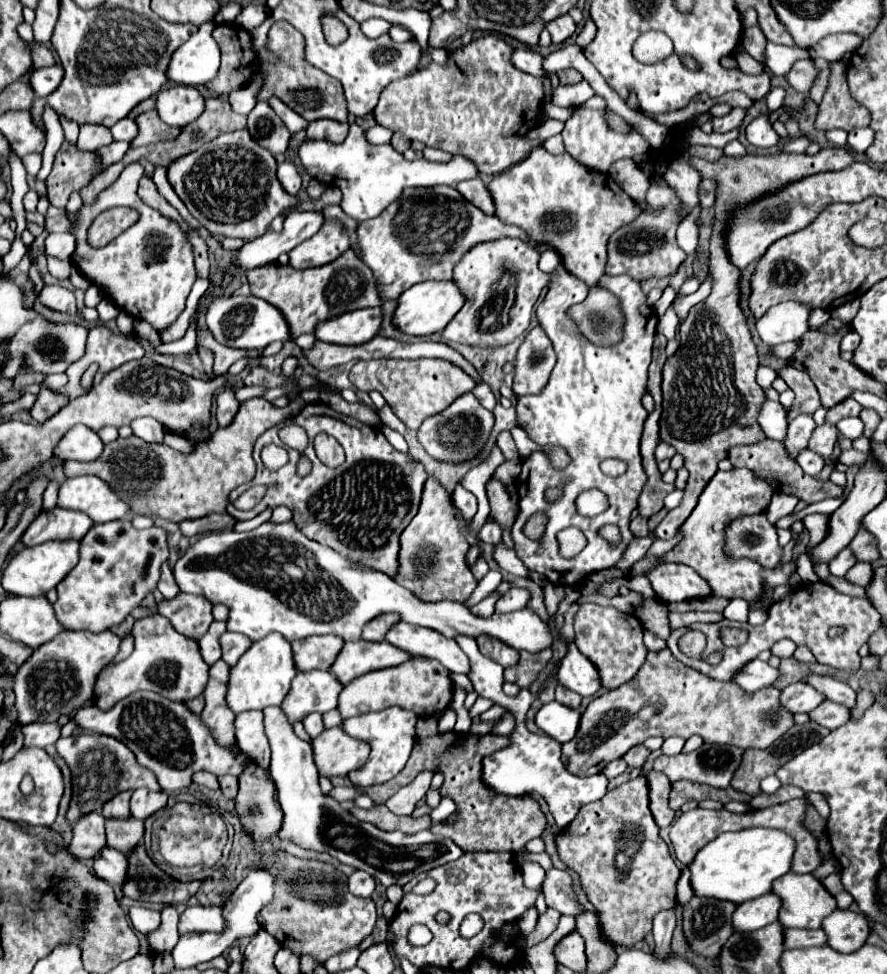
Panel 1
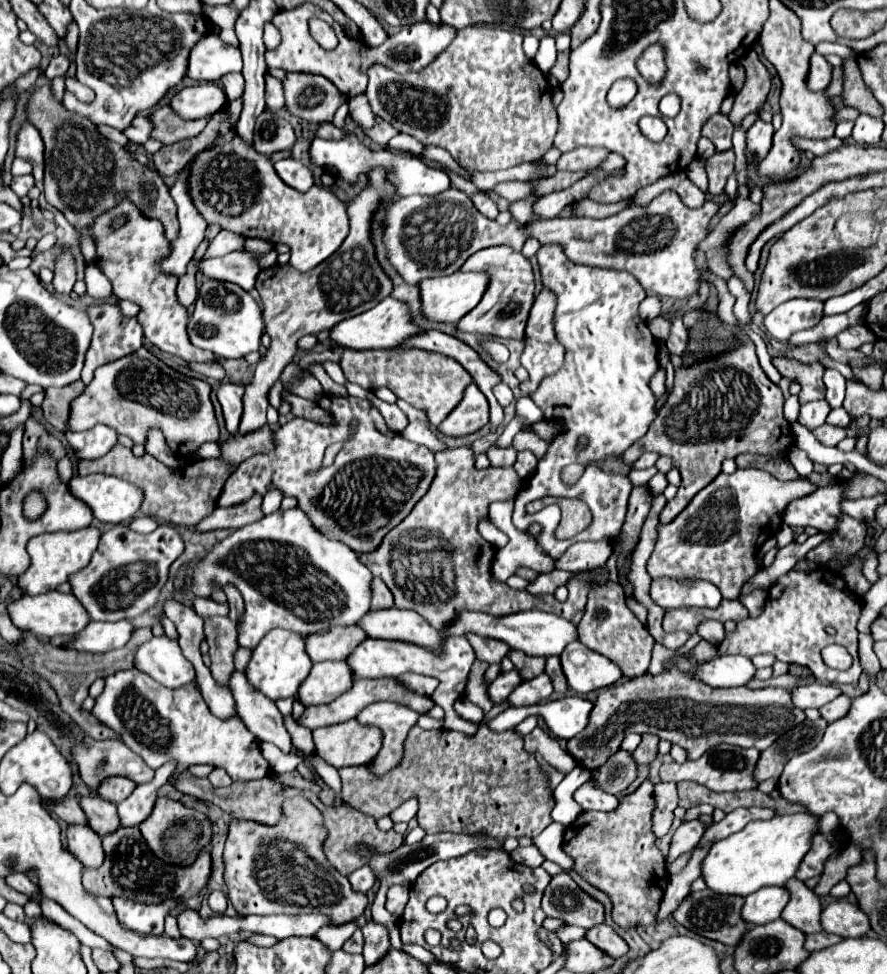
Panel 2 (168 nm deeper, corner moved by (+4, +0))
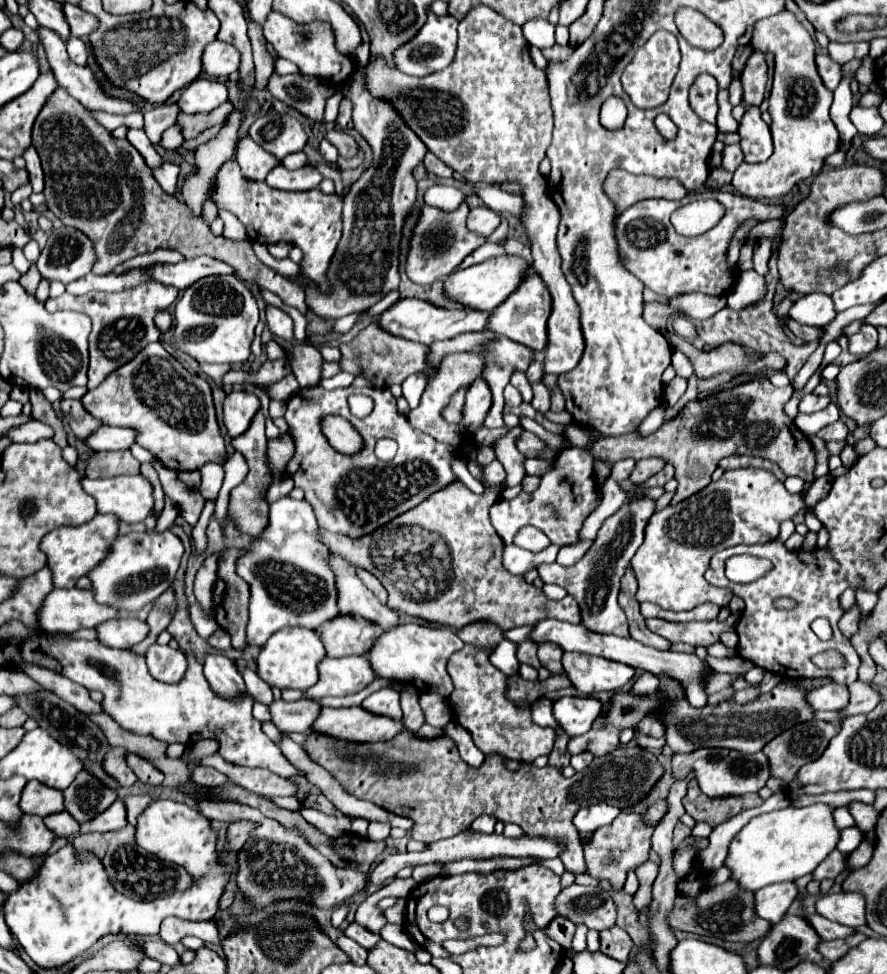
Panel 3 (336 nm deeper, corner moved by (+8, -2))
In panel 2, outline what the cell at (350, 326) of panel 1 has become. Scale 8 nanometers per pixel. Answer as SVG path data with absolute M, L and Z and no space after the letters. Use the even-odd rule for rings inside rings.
M385 298L383 302L379 302L375 308L347 318L341 324L337 324L331 330L331 340L337 342L339 346L349 346L349 348L357 348L357 350L365 350L365 348L393 348L403 344L405 340L409 340L411 336L421 334L423 330L411 322L411 314L409 314L409 306L401 300L395 298Z

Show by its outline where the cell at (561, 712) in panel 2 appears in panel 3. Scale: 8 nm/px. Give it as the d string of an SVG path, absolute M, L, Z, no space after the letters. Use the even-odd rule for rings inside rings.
M563 696L553 702L553 716L559 728L571 738L585 734L601 712L601 702L591 696Z

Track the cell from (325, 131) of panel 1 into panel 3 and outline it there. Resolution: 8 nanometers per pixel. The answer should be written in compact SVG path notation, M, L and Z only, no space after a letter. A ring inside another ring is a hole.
M329 130L325 138L339 150L341 156L351 158L351 156L357 154L359 146L357 146L357 142L353 140L353 136L349 132L345 132L345 130Z

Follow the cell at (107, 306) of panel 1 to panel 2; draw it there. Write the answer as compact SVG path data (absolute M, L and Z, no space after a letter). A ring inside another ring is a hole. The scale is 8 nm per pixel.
M87 264L85 268L85 282L87 282L87 292L95 302L105 302L113 296L111 282L105 278L101 270L97 270L93 264Z

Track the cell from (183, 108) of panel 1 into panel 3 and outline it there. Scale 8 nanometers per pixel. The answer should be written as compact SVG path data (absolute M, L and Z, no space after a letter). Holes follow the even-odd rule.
M199 78L193 80L179 96L177 106L185 114L197 112L211 112L213 108L227 102L227 88L225 84L213 78Z

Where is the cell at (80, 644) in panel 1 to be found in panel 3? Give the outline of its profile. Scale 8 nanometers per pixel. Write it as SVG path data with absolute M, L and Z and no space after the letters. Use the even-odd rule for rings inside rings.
M113 618L101 622L97 628L97 640L109 648L131 648L147 636L147 624L137 618Z

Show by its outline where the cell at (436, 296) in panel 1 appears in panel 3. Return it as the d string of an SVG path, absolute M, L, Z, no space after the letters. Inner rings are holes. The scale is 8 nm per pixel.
M499 256L499 258L491 258L485 260L483 264L475 264L471 268L465 270L457 270L455 274L445 278L445 298L457 302L463 308L471 308L471 310L493 310L499 302L503 302L503 298L507 298L507 294L511 294L511 290L515 290L515 286L519 286L523 274L529 270L527 262L517 258L517 256Z

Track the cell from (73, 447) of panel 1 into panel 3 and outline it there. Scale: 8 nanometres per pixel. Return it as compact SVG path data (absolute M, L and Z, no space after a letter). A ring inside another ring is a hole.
M101 426L85 438L85 446L93 452L103 450L125 450L135 442L135 432L119 426Z

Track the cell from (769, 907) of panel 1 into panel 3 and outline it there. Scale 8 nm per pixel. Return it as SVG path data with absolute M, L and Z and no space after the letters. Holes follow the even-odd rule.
M793 882L771 884L771 886L759 888L755 892L753 910L759 918L775 924L775 922L779 922L779 918L783 918L783 914L787 912L787 908L795 900L795 896L797 896L797 888Z

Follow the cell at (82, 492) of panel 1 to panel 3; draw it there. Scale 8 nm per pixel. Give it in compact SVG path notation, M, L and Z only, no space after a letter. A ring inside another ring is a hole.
M117 476L107 480L81 480L83 490L97 500L99 514L113 514L121 522L143 522L153 508L153 488L141 476Z

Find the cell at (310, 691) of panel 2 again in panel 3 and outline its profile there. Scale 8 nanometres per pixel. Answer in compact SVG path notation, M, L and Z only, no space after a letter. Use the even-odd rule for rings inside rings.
M365 656L325 658L319 664L319 680L305 692L305 698L319 700L325 696L347 696L363 690L375 674Z

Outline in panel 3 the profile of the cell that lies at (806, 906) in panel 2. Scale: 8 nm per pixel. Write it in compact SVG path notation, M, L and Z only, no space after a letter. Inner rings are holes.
M803 914L803 918L809 922L809 926L819 934L821 940L835 940L835 938L847 938L855 930L847 930L847 926L839 926L837 922L829 922L819 914Z

